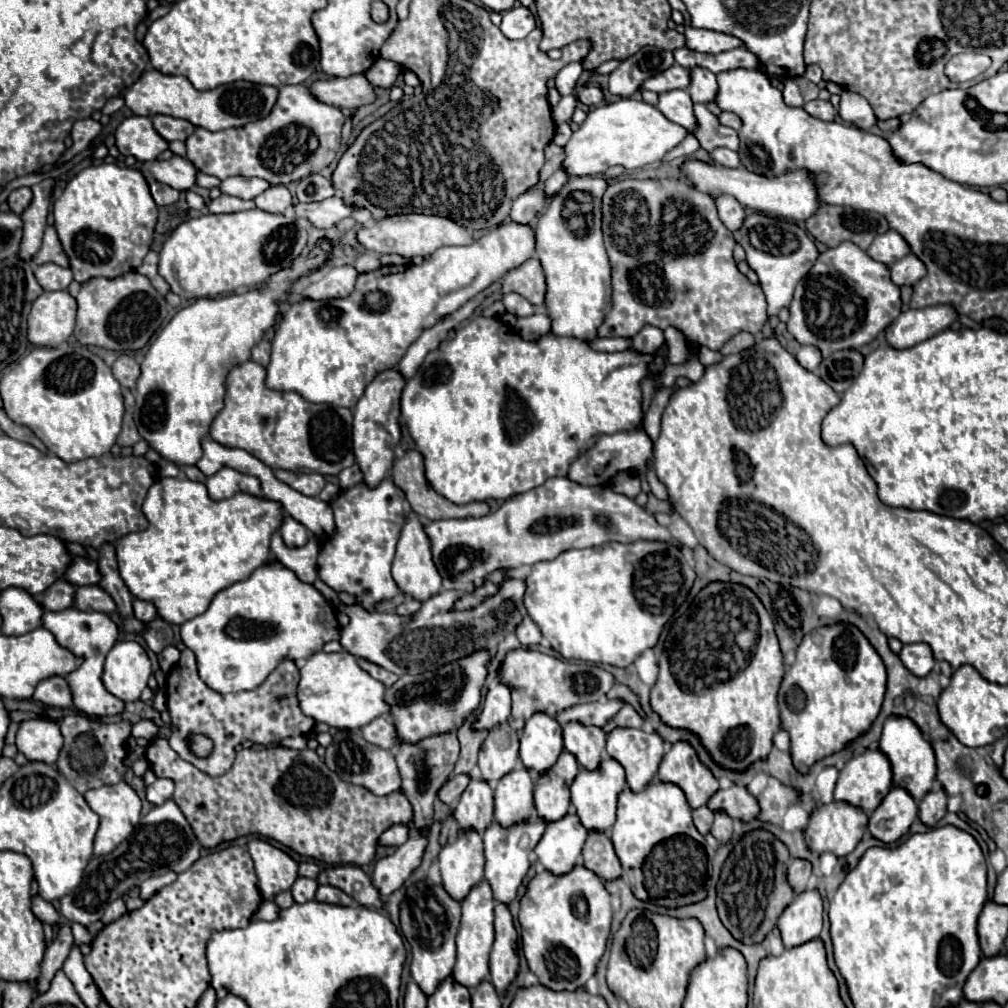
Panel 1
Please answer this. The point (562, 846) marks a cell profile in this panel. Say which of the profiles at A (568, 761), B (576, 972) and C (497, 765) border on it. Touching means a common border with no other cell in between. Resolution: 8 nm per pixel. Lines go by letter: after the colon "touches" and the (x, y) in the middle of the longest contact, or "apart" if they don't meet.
A: touches (559, 818)
B: touches (563, 874)
C: apart

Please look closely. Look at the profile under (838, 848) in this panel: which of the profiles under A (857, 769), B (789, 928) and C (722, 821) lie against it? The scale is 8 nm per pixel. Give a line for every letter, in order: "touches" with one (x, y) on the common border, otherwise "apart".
A: touches (851, 805)
B: apart
C: apart

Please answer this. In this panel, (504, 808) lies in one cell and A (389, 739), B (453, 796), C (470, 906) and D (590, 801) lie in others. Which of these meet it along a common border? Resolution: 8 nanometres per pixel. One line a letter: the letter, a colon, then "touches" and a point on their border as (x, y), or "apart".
A: apart
B: apart
C: apart
D: apart

